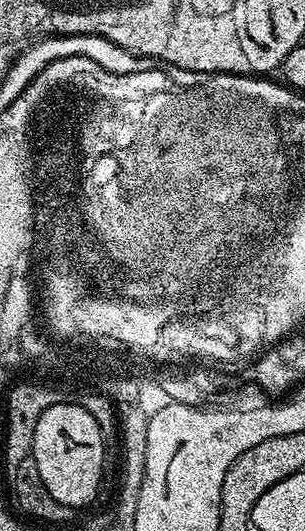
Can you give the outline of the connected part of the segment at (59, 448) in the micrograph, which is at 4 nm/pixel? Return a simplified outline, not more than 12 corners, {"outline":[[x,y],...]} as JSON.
{"outline":[[79,402],[49,406],[33,458],[64,509],[98,494],[103,429]]}

